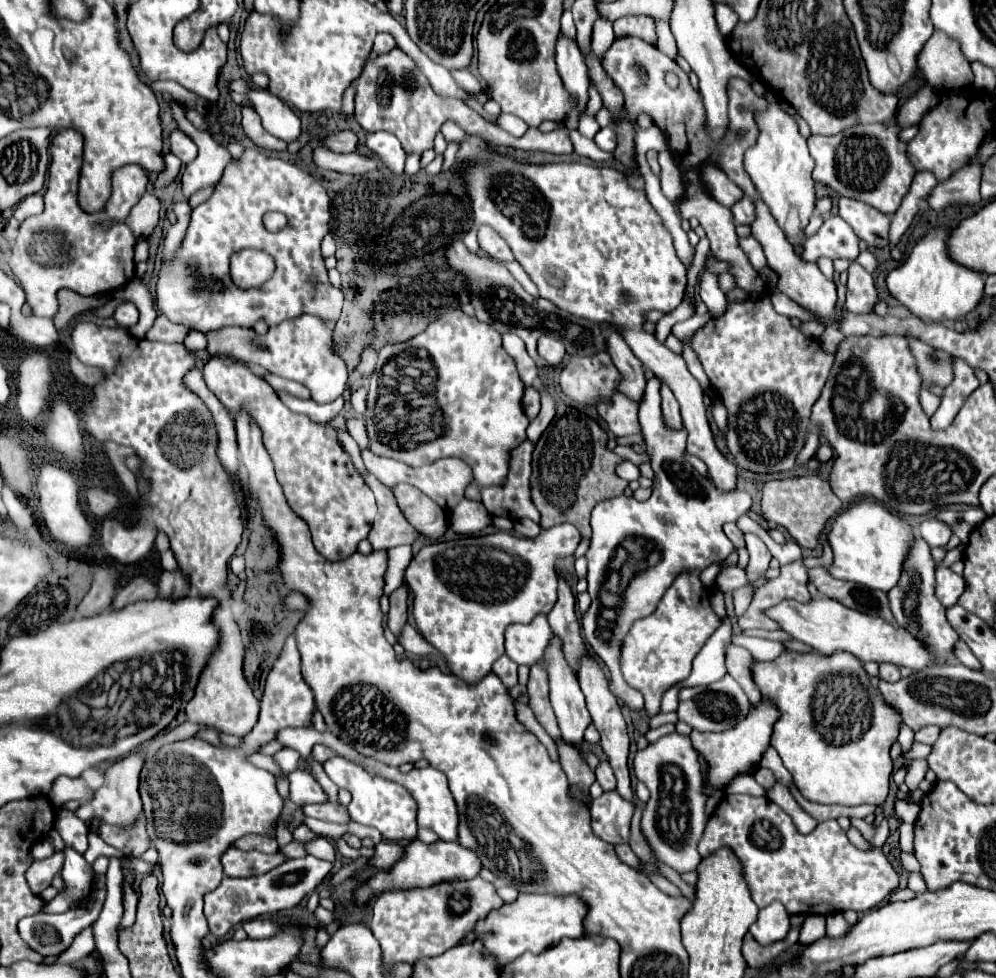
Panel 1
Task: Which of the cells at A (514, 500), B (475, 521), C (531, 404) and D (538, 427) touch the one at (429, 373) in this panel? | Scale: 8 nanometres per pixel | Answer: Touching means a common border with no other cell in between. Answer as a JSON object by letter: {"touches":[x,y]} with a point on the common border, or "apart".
{"A":{"touches":[505,475]},"B":{"touches":[472,500]},"C":{"touches":[523,406]},"D":{"touches":[525,430]}}

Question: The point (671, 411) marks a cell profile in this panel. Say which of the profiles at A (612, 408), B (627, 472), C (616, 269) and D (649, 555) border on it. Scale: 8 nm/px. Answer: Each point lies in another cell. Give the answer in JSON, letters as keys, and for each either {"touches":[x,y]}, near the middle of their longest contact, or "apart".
{"A":"apart","B":"apart","C":{"touches":[676,401]},"D":{"touches":[661,412]}}

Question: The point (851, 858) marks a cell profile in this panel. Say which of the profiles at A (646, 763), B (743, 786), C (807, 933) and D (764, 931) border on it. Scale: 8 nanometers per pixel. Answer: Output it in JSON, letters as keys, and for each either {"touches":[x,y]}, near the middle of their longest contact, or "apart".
{"A":{"touches":[700,838]},"B":{"touches":[746,794]},"C":{"touches":[817,914]},"D":{"touches":[781,904]}}

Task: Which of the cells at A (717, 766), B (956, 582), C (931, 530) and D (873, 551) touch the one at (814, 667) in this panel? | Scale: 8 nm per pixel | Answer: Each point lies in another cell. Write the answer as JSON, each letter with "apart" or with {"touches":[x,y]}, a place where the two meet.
{"A":{"touches":[777,719]},"B":"apart","C":"apart","D":"apart"}

